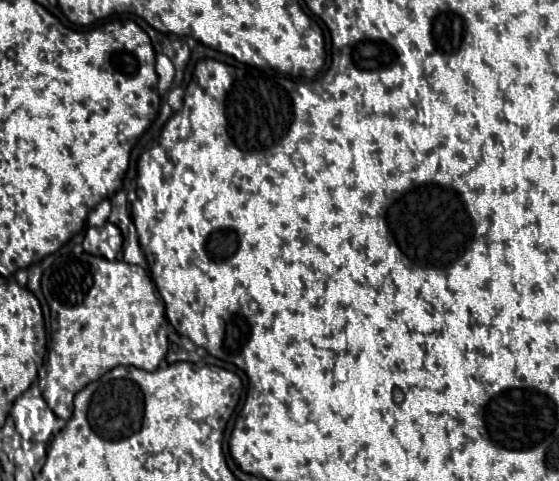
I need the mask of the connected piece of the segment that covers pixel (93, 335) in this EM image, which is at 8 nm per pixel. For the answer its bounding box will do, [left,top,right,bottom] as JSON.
[40,254,168,420]

